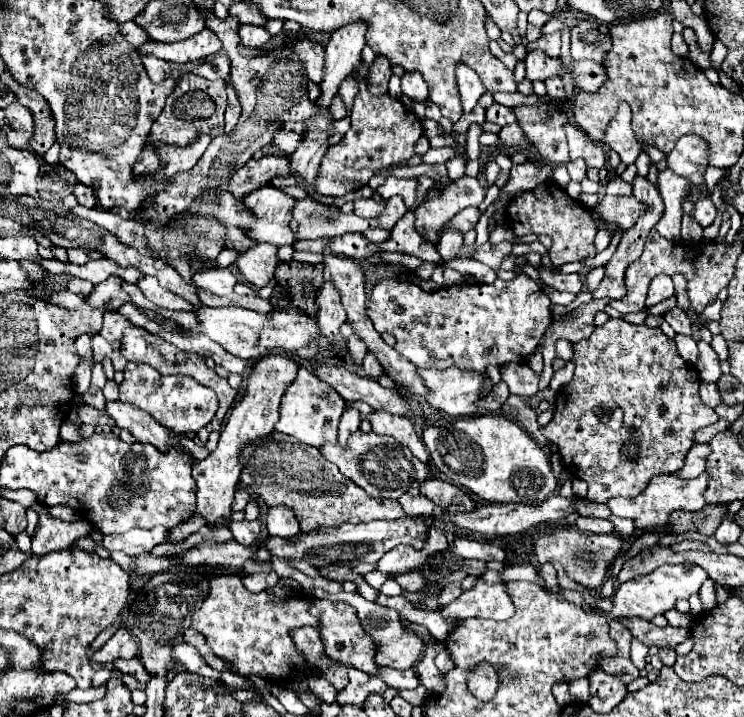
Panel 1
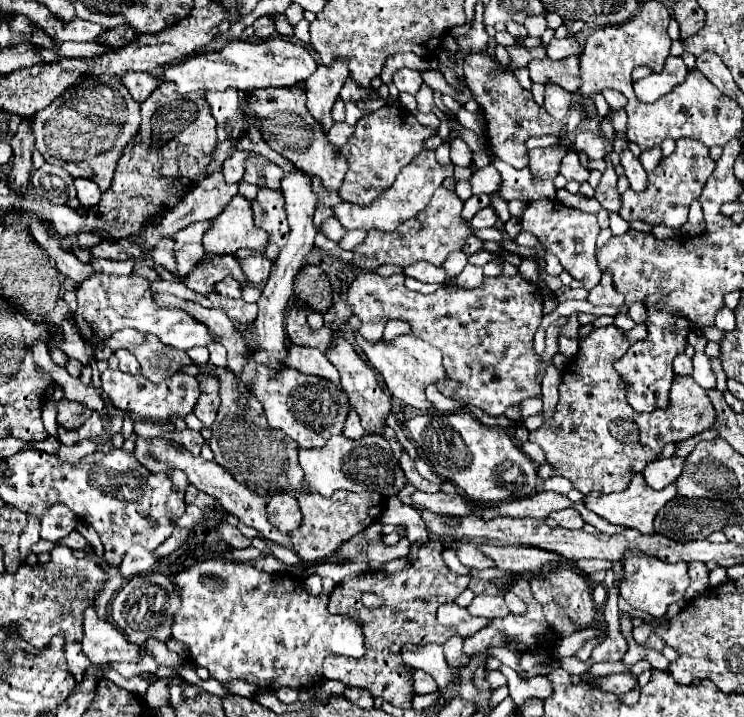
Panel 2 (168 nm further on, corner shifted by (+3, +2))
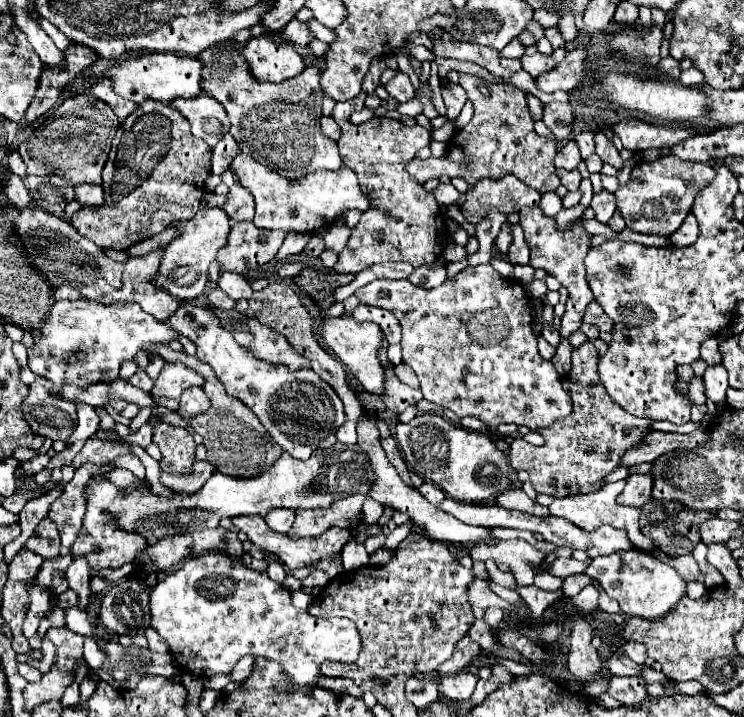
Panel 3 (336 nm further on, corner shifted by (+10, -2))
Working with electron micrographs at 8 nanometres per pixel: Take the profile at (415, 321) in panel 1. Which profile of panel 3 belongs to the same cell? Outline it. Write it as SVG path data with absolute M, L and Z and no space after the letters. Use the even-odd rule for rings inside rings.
M490 264L462 270L454 280L426 290L410 284L410 280L374 280L354 292L360 304L384 308L392 312L402 326L402 356L418 380L426 400L450 408L456 416L474 416L496 428L502 422L514 422L542 432L556 420L572 414L570 396L564 392L560 374L552 362L542 360L532 334L530 298L516 280L504 280Z

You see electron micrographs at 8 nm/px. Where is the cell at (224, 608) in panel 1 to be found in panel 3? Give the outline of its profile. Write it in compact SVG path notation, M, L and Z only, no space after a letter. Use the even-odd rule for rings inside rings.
M208 552L184 562L182 568L164 576L154 586L154 590L150 592L152 628L166 640L180 668L194 676L210 678L214 674L230 674L242 656L252 654L254 658L270 658L280 662L288 678L288 688L292 692L312 688L318 684L318 670L322 662L332 660L352 664L358 660L362 646L360 632L348 618L320 620L308 610L294 608L290 596L292 594L282 584L270 580L266 572L260 574L244 566L240 558Z

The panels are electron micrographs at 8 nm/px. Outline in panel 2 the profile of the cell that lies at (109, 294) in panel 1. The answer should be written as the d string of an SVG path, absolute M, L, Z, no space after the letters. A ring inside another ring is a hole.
M93 274L77 288L77 302L79 308L73 314L73 322L79 328L79 336L89 344L105 342L113 332L119 332L123 328L155 334L163 344L179 350L189 350L193 346L207 346L209 342L213 342L207 328L195 318L191 318L187 312L179 308L159 308L149 290L149 282L135 274L131 276Z

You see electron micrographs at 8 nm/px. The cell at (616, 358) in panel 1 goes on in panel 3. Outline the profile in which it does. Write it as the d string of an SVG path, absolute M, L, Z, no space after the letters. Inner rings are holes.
M584 342L580 348L574 348L572 370L570 370L570 374L566 374L562 378L562 386L570 394L572 404L574 404L572 414L568 418L560 418L560 422L556 422L556 426L542 430L542 436L546 438L544 446L532 446L524 438L516 438L514 444L510 446L512 468L526 470L530 474L530 482L534 484L534 488L540 494L550 494L554 498L568 498L574 494L588 494L588 492L600 490L604 484L604 478L620 466L622 456L630 448L640 444L646 434L652 432L650 430L652 420L642 420L642 418L636 418L636 416L620 410L620 406L612 404L608 394L604 394L604 388L600 386L600 376L598 376L598 362L600 362L600 354L592 342Z

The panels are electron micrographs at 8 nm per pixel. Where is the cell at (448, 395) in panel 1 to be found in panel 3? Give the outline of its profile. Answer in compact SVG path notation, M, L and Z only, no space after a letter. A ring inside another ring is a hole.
M326 316L320 336L324 338L326 346L336 354L336 358L342 360L352 370L352 374L360 380L364 390L368 390L370 394L376 394L376 396L384 396L386 368L378 356L378 350L384 342L384 334L382 334L378 324L370 324L370 322L356 324L354 318L342 318L342 316L340 318L328 318Z

